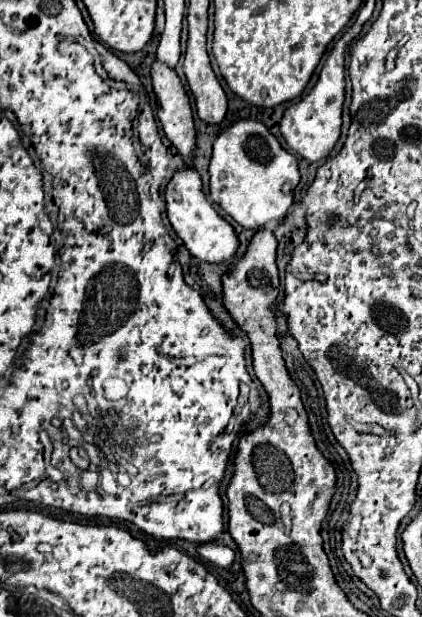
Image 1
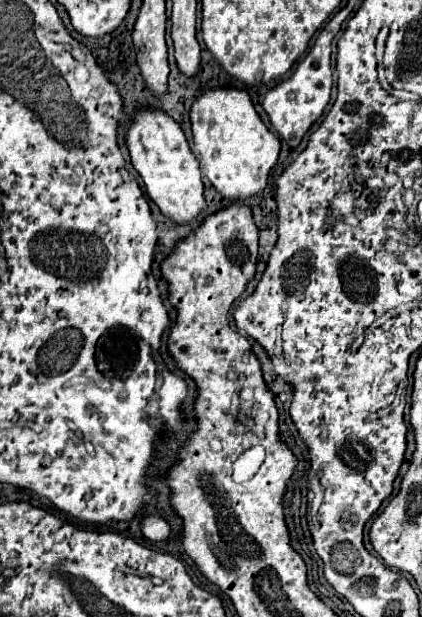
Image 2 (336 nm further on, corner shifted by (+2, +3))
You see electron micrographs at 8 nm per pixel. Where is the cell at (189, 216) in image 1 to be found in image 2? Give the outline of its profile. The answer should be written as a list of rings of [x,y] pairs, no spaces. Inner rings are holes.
[[[142,107],[138,117],[128,129],[126,145],[134,169],[140,173],[148,197],[160,207],[160,211],[178,225],[194,221],[204,209],[204,183],[198,159],[188,147],[188,141],[180,125],[162,111]]]

